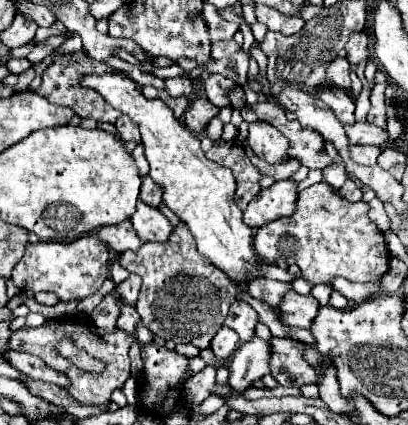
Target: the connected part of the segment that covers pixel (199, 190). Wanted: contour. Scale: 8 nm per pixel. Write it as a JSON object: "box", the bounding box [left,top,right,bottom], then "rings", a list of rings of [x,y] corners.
{"box":[82,73,260,281],"rings":[[[124,73],[90,75],[82,79],[82,85],[96,89],[114,109],[136,121],[142,135],[142,145],[146,149],[146,159],[150,163],[150,177],[164,189],[164,203],[190,227],[198,251],[234,281],[246,281],[248,275],[256,277],[258,273],[252,273],[244,267],[246,261],[258,263],[260,259],[252,249],[254,229],[242,221],[242,211],[234,201],[236,181],[230,169],[208,161],[200,149],[198,137],[194,137],[194,133],[174,119],[170,107],[160,99],[146,99],[136,83]]]}

